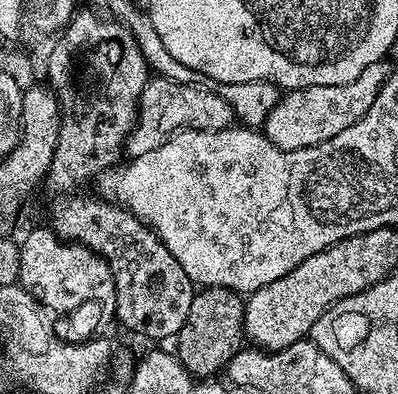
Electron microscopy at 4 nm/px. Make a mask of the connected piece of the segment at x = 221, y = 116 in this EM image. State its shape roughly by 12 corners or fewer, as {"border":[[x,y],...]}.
{"border":[[153,76],[142,91],[129,158],[181,129],[229,128],[215,88]]}

